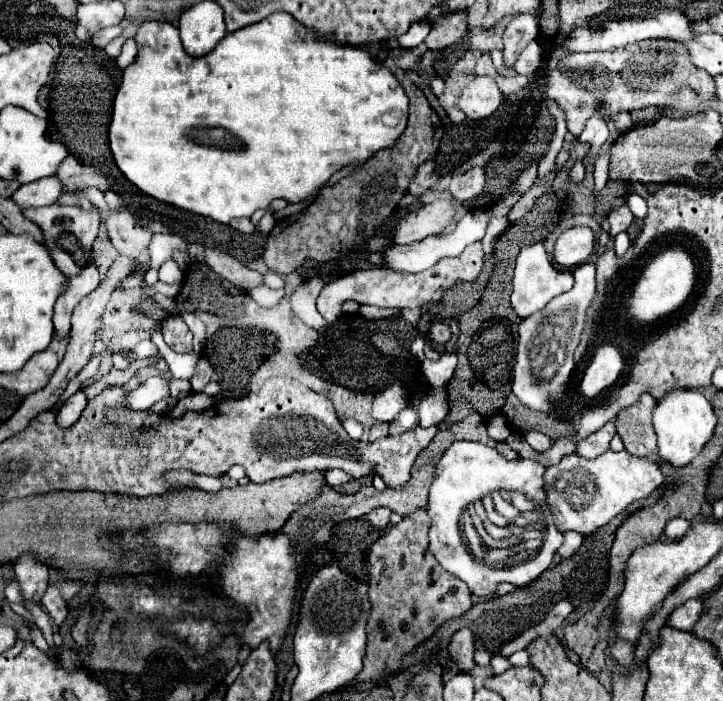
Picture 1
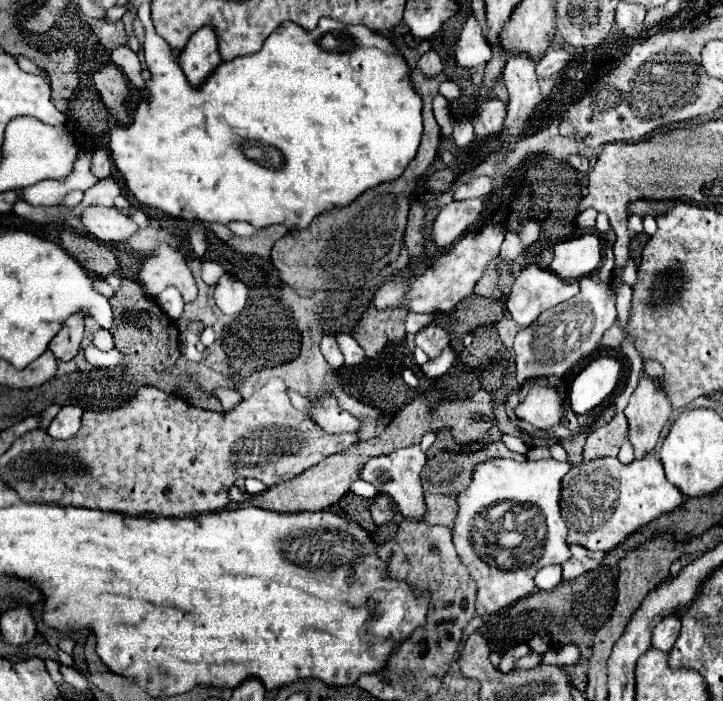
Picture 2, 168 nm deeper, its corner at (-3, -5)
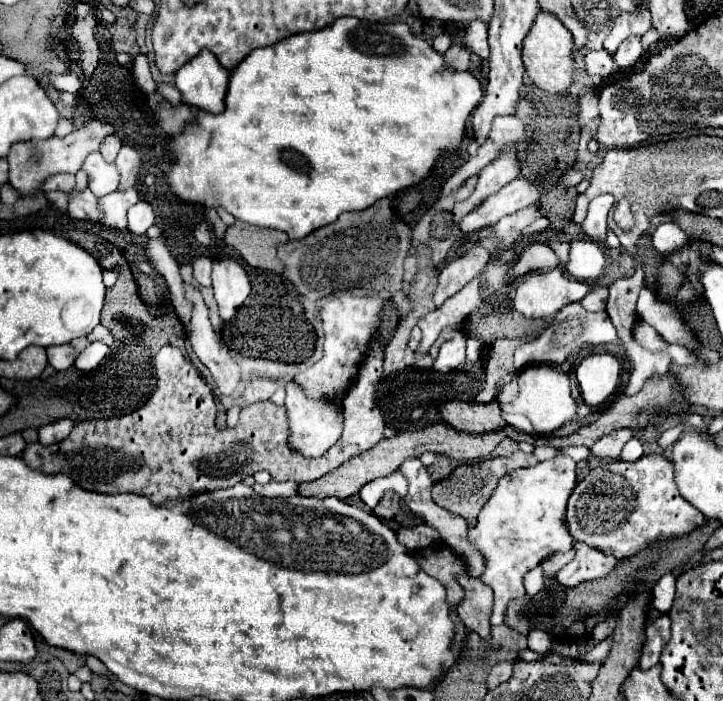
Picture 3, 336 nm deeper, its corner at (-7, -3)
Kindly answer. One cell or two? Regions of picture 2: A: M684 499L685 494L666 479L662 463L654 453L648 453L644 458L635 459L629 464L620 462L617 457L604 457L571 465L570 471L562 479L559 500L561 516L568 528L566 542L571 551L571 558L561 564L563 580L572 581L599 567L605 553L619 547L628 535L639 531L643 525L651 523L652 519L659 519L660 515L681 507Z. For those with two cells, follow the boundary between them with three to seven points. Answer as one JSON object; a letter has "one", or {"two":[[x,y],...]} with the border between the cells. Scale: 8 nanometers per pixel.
{"A":{"two":[[569,544],[578,543],[587,549],[601,550],[604,553]]}}

